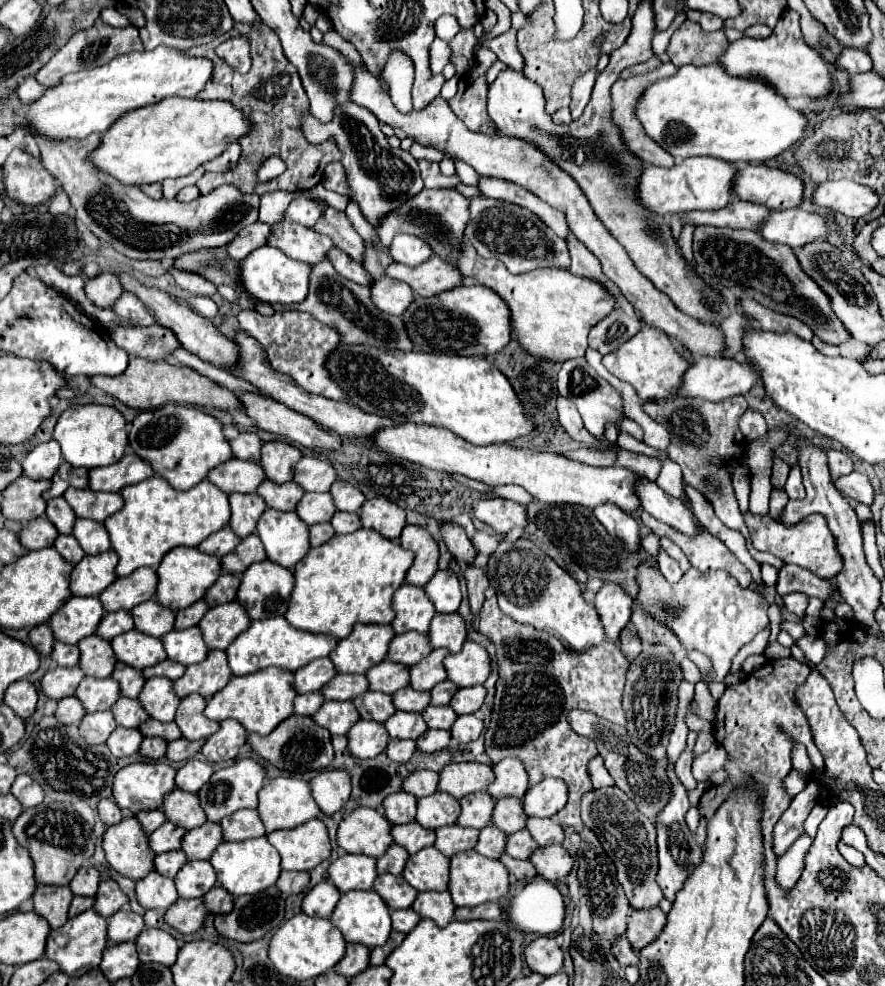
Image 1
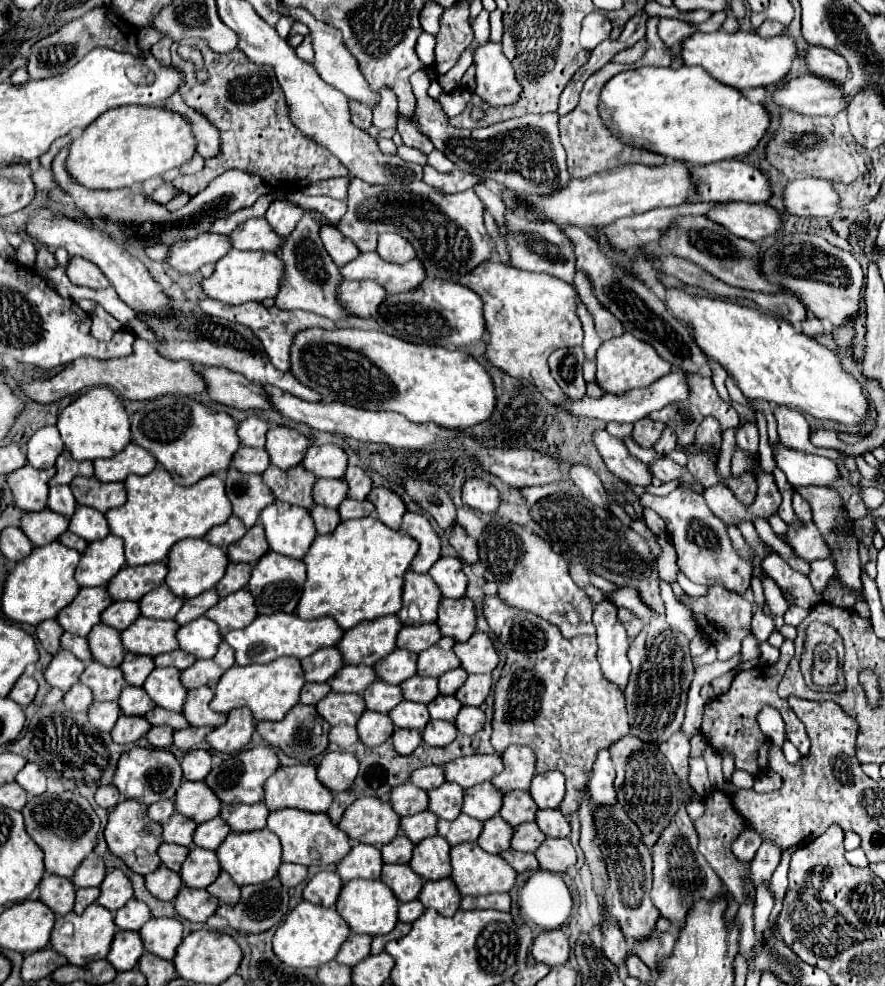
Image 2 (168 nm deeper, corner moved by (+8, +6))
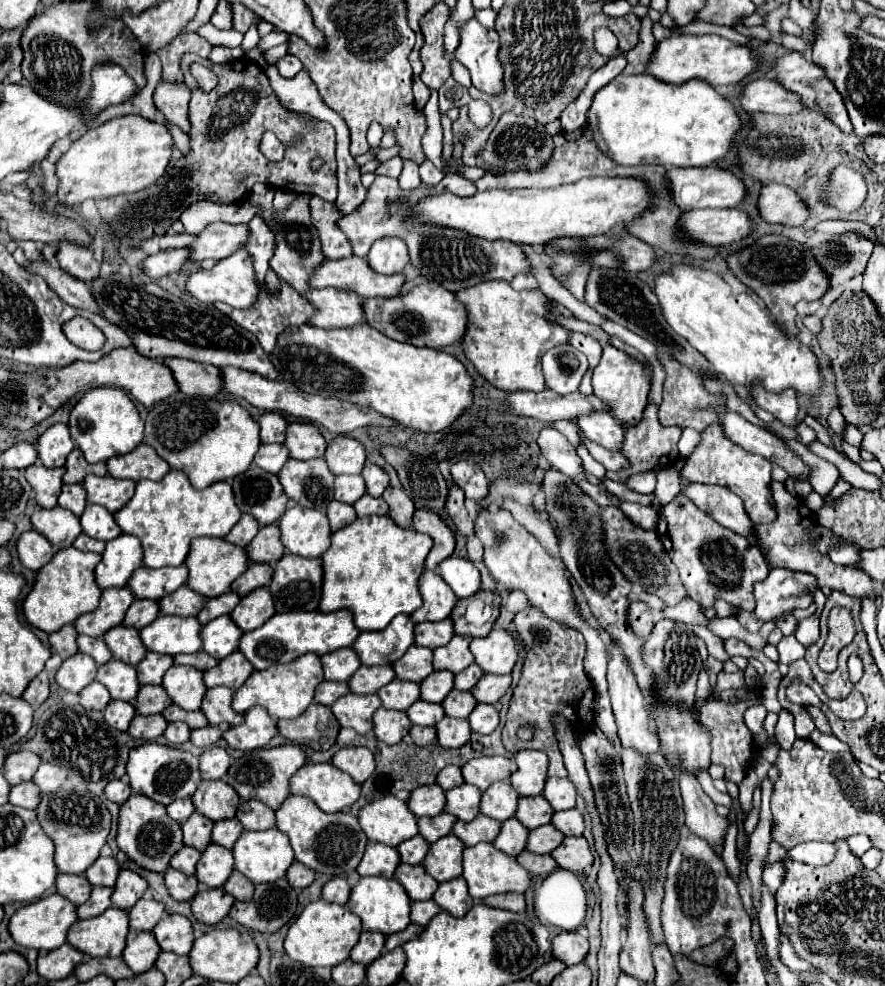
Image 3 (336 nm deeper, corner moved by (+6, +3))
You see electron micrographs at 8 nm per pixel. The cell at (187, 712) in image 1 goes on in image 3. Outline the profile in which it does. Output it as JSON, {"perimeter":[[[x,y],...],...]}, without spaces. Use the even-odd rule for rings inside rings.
{"perimeter":[[[213,687],[207,691],[207,697],[203,699],[201,711],[207,715],[209,725],[219,725],[223,721],[227,725],[243,723],[243,715],[233,711],[231,699],[233,699],[233,691],[227,687]]]}

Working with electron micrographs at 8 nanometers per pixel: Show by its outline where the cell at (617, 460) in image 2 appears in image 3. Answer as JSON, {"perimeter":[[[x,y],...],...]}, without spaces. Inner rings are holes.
{"perimeter":[[[593,411],[589,415],[581,415],[577,425],[591,441],[603,445],[609,451],[621,451],[623,427],[619,427],[619,423],[613,419],[611,413]]]}

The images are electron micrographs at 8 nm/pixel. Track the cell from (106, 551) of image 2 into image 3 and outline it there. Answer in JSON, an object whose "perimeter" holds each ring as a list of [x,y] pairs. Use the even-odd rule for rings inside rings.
{"perimeter":[[[119,535],[117,539],[109,541],[103,559],[95,569],[97,585],[101,589],[109,587],[125,587],[129,575],[143,565],[143,549],[137,537]]]}

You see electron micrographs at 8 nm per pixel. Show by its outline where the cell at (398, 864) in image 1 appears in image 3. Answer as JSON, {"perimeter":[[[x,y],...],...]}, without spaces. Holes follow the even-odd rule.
{"perimeter":[[[415,835],[415,837],[407,839],[407,841],[403,841],[403,843],[397,847],[397,851],[399,851],[403,863],[419,865],[419,863],[425,859],[429,847],[431,847],[431,845],[423,839],[423,835]]]}

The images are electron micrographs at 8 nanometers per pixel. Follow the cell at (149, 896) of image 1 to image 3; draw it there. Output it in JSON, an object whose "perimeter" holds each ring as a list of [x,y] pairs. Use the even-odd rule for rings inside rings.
{"perimeter":[[[171,867],[165,871],[165,883],[167,883],[171,897],[177,901],[191,901],[199,887],[199,881],[195,875],[185,875]]]}

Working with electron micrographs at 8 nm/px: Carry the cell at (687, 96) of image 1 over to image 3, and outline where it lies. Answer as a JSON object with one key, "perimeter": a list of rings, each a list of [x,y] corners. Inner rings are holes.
{"perimeter":[[[621,73],[609,85],[599,89],[587,113],[587,125],[594,133],[598,148],[619,165],[647,165],[657,163],[667,167],[703,167],[719,161],[731,147],[735,131],[739,129],[739,117],[733,105],[723,99],[715,89],[699,79],[691,79],[683,85],[669,85],[651,75],[625,75]]]}

